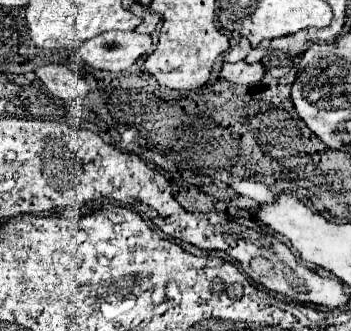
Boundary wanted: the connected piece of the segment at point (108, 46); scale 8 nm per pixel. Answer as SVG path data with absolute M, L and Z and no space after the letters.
M106 31L98 37L92 37L82 43L80 57L94 69L102 71L124 71L128 69L138 57L148 55L152 51L152 39L150 35L136 33L136 31Z

